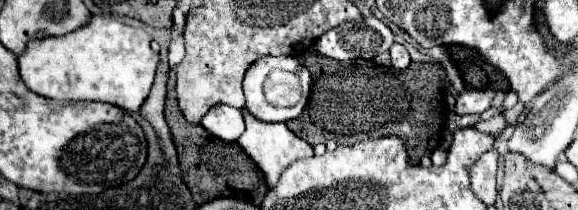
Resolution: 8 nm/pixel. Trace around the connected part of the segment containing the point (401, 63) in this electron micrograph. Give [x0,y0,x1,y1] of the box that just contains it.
[389,43,411,69]

